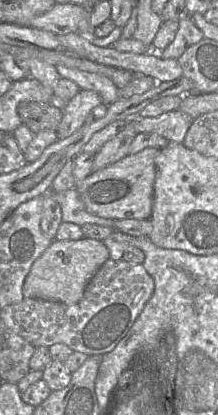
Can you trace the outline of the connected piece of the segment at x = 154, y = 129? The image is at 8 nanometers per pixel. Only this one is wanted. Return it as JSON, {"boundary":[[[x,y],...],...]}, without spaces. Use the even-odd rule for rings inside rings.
{"boundary":[[[180,110],[170,111],[158,117],[134,118],[138,133],[156,133],[169,142],[182,143],[194,118]]]}

